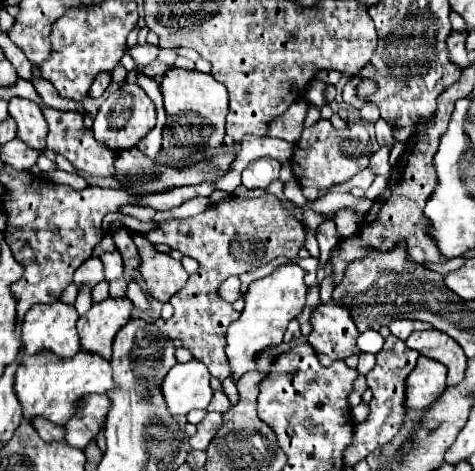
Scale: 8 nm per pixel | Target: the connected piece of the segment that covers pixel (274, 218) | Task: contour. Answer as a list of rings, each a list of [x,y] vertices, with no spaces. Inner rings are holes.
[[[263,195],[257,199],[227,197],[217,205],[211,205],[203,213],[189,219],[167,219],[157,229],[145,233],[151,243],[165,243],[171,249],[179,249],[183,255],[199,261],[199,271],[189,277],[187,285],[171,297],[175,313],[171,319],[155,319],[153,325],[169,339],[179,339],[185,349],[193,353],[193,359],[201,361],[213,377],[225,381],[231,373],[227,367],[227,329],[239,317],[231,303],[217,297],[217,287],[229,275],[241,275],[273,261],[275,257],[297,257],[303,247],[303,225],[283,211],[275,195]]]

